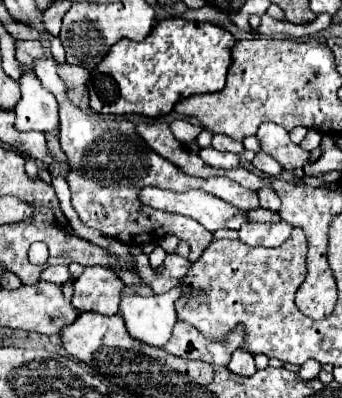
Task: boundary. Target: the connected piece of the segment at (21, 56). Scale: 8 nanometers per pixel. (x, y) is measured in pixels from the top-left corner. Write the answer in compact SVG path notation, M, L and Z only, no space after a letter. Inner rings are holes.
M17 40L17 60L29 68L33 68L33 62L43 56L41 42L29 42L29 40Z

